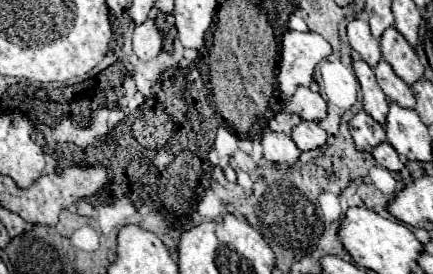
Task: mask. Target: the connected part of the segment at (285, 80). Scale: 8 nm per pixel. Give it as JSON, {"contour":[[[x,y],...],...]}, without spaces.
{"contour":[[[286,31],[282,37],[282,61],[278,73],[278,83],[284,99],[290,97],[298,85],[308,87],[312,83],[314,65],[326,59],[330,53],[332,47],[322,35],[314,31]]]}

